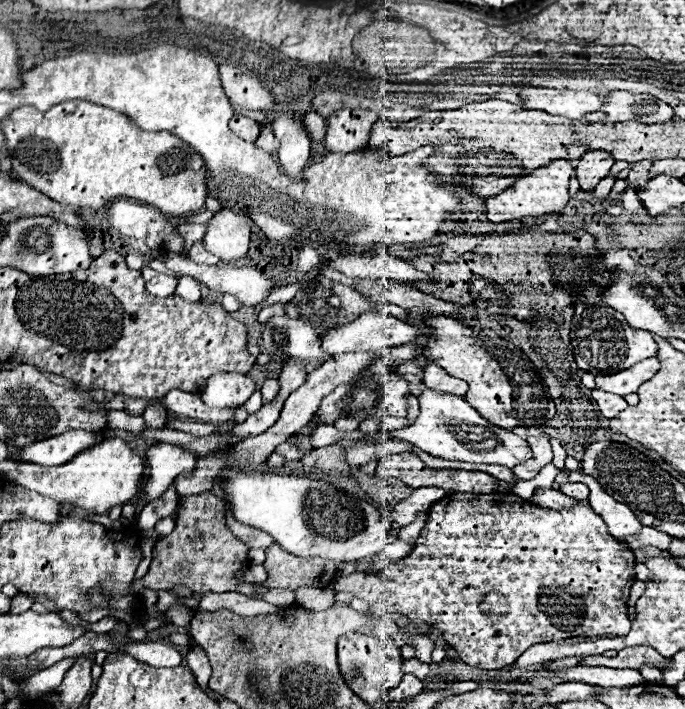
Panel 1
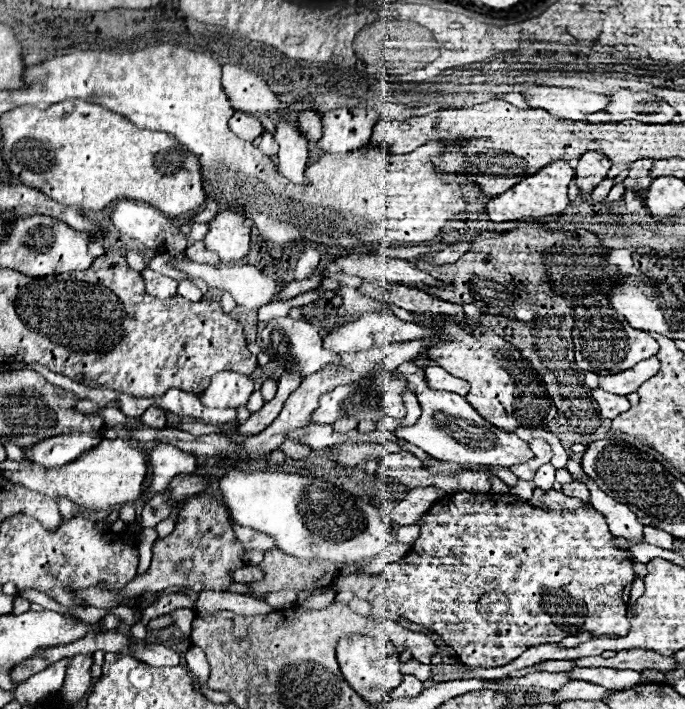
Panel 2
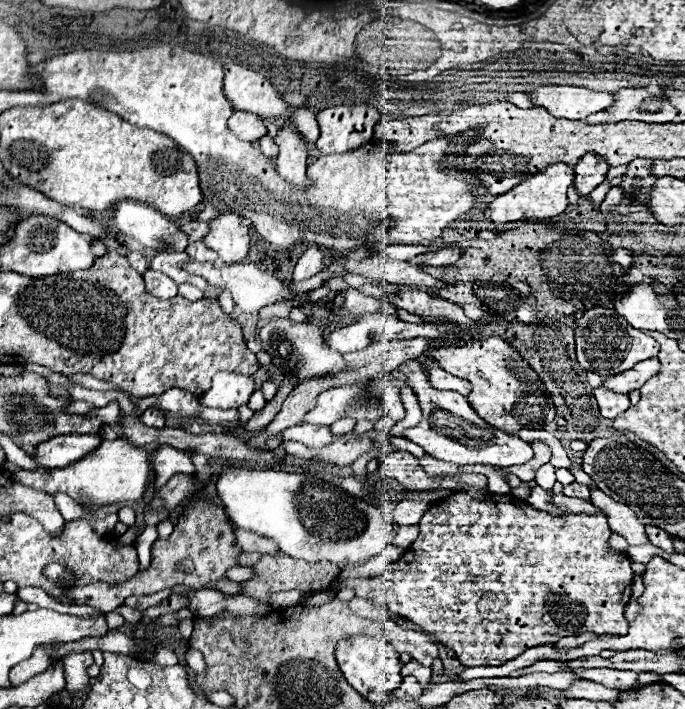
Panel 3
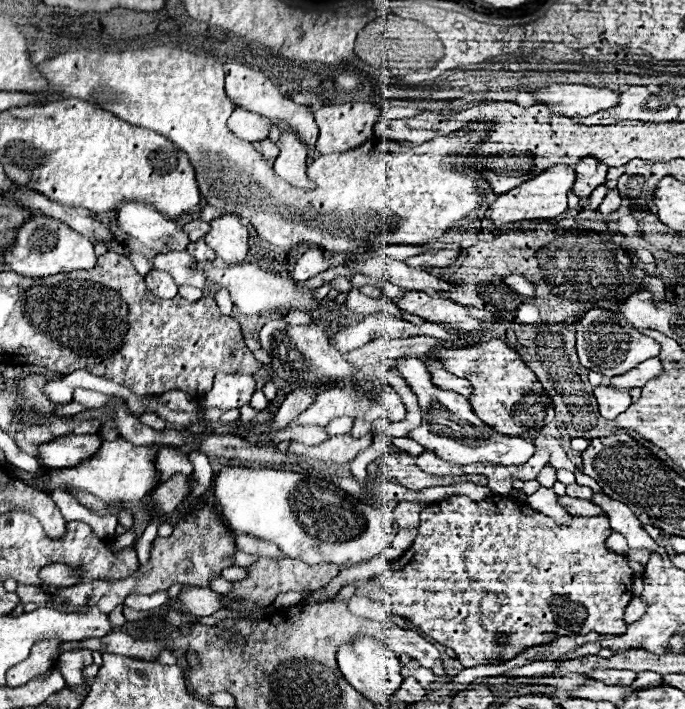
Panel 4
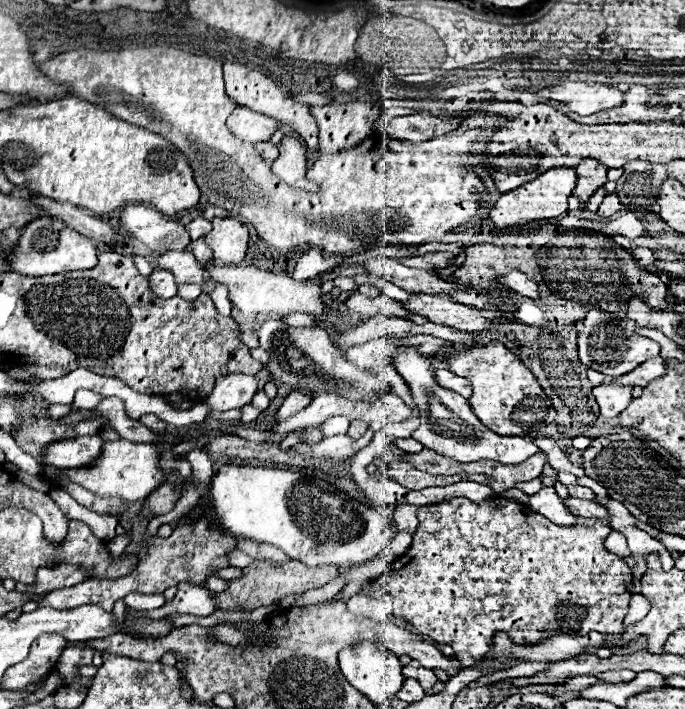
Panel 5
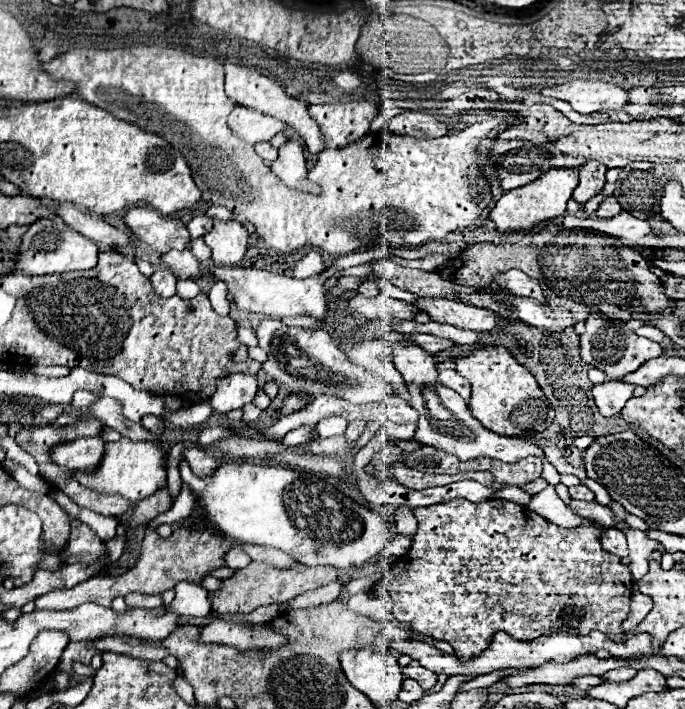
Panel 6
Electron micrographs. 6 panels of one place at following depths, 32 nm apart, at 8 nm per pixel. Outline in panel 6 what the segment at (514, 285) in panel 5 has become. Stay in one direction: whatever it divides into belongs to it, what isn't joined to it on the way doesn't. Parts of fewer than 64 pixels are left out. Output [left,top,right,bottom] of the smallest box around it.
[496,270,544,302]

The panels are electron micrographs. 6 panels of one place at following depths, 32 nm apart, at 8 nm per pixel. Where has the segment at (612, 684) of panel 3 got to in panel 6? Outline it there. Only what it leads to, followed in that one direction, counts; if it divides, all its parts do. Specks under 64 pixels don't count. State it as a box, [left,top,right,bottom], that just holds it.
[602,668,636,682]

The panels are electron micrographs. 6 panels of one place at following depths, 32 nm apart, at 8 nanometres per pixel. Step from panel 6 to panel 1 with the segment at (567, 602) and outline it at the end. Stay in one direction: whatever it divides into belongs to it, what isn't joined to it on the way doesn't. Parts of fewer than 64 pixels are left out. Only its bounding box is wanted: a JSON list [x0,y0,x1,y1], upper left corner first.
[356,492,636,670]

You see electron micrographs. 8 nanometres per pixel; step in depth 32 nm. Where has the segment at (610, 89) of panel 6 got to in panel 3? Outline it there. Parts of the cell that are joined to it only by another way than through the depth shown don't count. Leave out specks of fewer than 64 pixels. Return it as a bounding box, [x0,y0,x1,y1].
[528,86,614,120]

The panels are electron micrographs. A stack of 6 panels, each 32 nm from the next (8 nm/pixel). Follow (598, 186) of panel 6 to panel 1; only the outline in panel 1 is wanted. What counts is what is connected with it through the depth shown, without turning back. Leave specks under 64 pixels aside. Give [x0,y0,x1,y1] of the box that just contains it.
[576,152,614,192]

